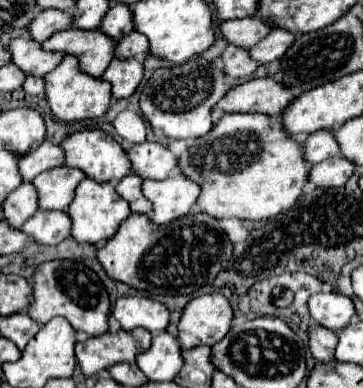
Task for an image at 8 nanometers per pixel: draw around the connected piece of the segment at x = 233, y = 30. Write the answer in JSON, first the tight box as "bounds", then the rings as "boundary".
{"bounds":[220,18,272,50],"boundary":[[[240,18],[240,20],[222,22],[220,32],[228,44],[248,50],[254,44],[258,44],[266,34],[270,34],[272,28],[256,18]]]}

